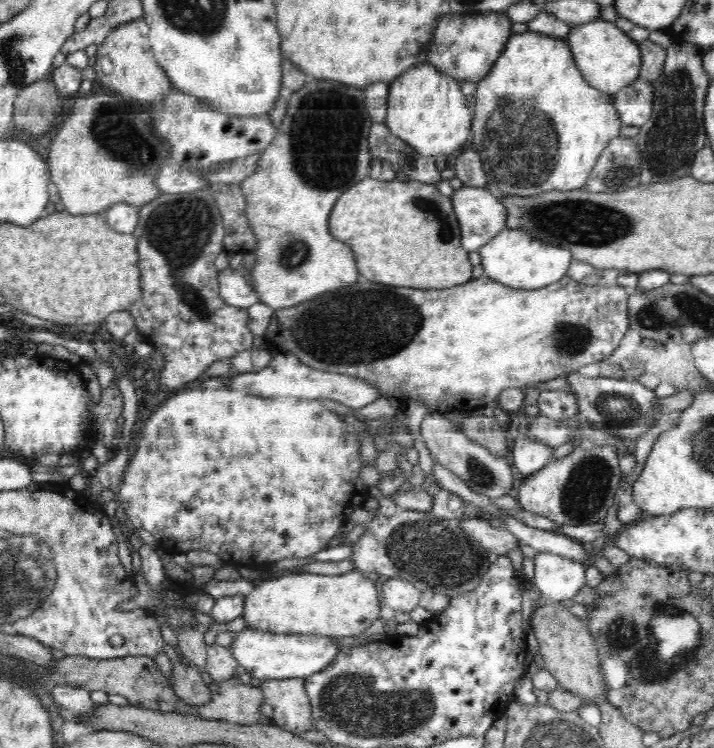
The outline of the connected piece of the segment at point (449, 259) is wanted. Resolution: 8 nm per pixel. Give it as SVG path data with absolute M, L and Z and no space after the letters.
M370 176L352 185L336 201L329 216L328 228L334 237L346 241L355 253L362 278L392 286L442 289L472 280L472 264L461 243L461 230L451 197L444 196L433 184L413 179L408 181L376 180Z

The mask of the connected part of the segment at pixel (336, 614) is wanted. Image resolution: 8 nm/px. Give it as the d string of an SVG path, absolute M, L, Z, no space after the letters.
M352 570L341 575L284 574L262 581L245 596L242 617L249 630L283 634L318 636L355 636L380 617L380 598L375 581Z

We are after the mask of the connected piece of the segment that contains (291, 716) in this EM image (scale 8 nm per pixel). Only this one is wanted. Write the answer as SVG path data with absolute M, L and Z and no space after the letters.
M263 679L259 688L265 703L272 706L272 722L290 732L315 729L304 679Z

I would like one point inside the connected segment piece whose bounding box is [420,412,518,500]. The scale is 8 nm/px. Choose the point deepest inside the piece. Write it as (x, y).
(487, 475)

